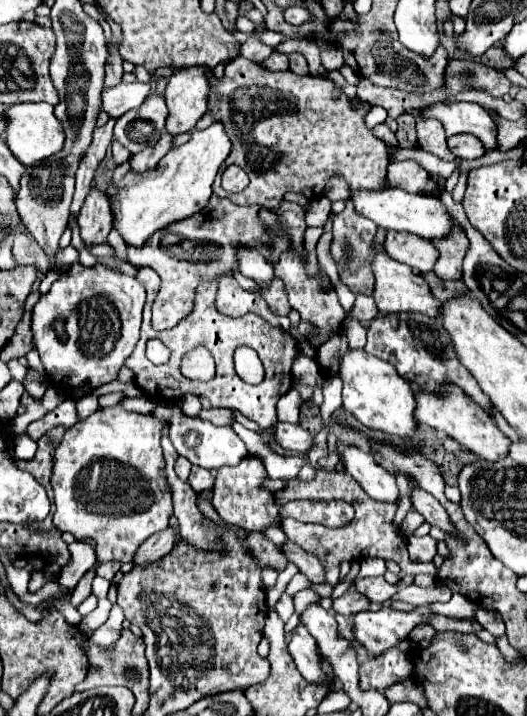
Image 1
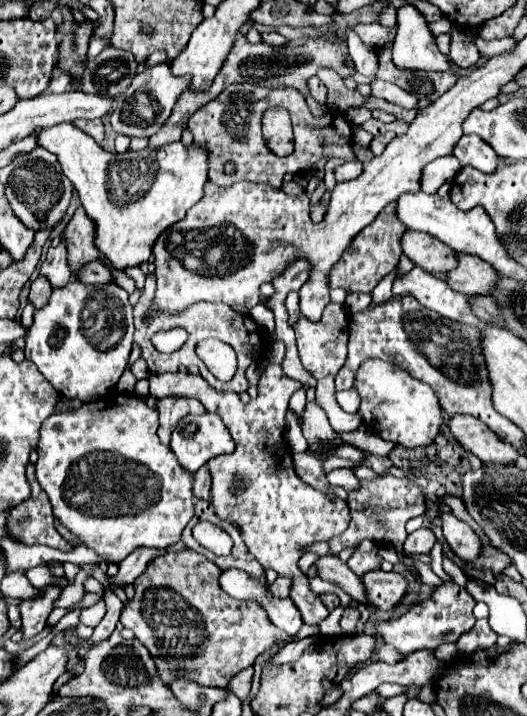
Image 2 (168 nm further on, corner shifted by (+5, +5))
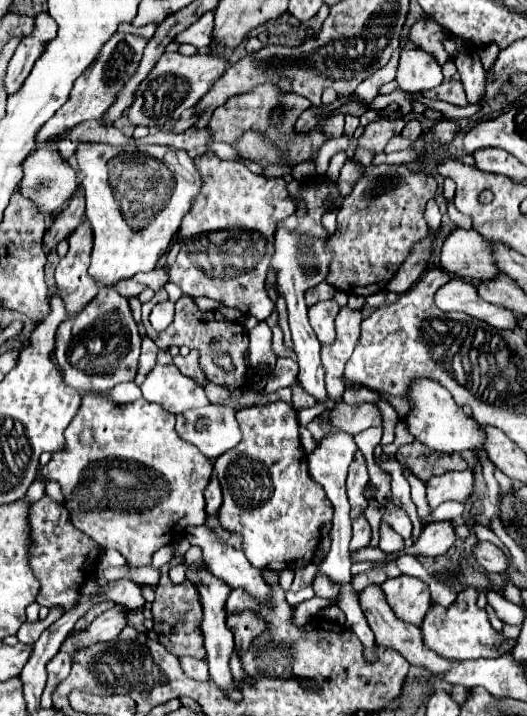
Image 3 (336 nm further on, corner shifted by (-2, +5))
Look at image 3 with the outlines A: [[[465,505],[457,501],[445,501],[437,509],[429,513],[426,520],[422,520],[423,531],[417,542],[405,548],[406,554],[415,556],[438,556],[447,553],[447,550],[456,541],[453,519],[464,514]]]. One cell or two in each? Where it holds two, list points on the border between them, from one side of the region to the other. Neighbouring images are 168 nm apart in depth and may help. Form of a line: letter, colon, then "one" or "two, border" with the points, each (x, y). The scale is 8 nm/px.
A: two, border (451, 522), (448, 519), (439, 520), (423, 527)

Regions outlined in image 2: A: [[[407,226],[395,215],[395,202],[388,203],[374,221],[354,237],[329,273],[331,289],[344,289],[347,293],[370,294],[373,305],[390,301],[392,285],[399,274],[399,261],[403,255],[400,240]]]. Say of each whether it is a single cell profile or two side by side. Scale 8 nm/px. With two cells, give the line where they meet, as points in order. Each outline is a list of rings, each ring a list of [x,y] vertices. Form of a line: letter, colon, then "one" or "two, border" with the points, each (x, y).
A: two, border (398, 265), (383, 279), (370, 294)

